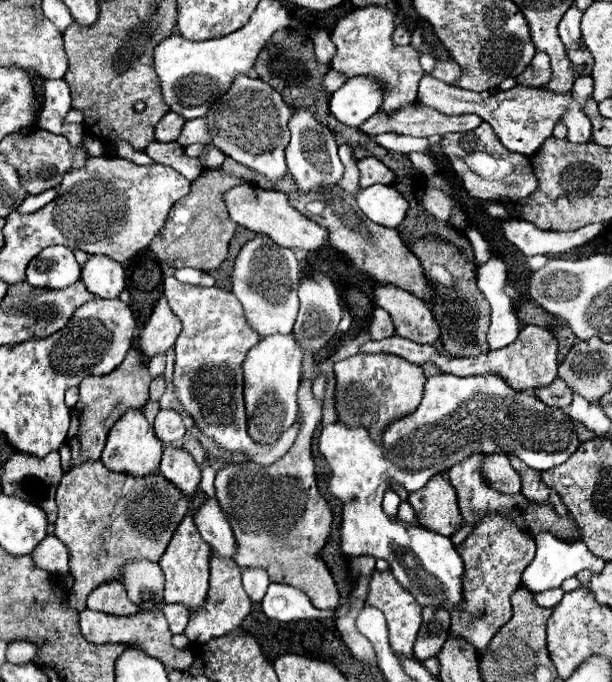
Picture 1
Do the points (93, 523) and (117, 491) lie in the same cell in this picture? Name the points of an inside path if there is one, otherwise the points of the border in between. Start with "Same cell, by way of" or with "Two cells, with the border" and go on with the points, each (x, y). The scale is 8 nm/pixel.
Same cell, by way of (102, 505)

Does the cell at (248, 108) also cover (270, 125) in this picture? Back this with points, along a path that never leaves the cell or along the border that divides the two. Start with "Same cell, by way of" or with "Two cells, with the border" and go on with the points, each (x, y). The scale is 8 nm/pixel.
Same cell, by way of (258, 113)

